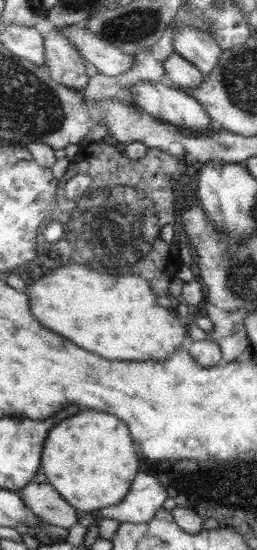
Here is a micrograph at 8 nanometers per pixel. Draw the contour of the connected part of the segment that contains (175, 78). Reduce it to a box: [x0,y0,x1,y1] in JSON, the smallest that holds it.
[165,52,205,92]

